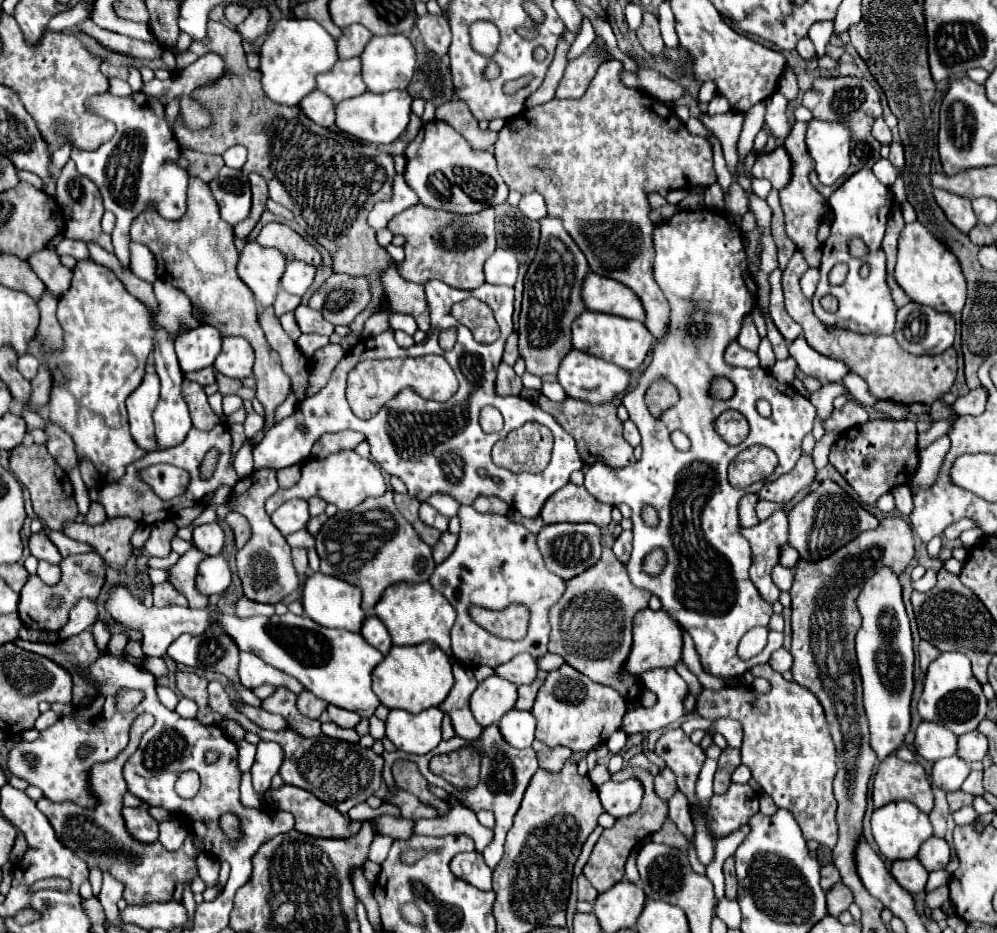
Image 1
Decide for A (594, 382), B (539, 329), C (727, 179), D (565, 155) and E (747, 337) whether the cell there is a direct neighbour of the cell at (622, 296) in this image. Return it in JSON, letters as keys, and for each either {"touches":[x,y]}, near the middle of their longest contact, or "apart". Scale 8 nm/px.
{"A":"apart","B":{"touches":[581,289]},"C":"apart","D":{"touches":[626,287]},"E":"apart"}

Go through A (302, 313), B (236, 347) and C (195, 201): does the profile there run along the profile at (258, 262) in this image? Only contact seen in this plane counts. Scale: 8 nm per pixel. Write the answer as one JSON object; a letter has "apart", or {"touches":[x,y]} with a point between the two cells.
{"A":"apart","B":"apart","C":{"touches":[245,284]}}

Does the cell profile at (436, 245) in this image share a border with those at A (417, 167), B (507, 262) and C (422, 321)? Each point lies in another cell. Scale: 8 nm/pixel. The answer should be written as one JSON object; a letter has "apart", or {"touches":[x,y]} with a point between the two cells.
{"A":{"touches":[452,212]},"B":{"touches":[484,264]},"C":{"touches":[406,279]}}

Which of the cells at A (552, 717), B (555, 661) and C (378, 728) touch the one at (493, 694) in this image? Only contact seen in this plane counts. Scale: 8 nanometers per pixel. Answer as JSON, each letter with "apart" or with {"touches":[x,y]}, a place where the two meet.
{"A":"apart","B":"apart","C":"apart"}

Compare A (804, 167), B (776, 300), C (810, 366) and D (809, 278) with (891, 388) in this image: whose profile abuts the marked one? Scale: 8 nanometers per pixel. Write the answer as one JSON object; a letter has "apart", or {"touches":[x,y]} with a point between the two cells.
{"A":{"touches":[804,257]},"B":{"touches":[786,308]},"C":{"touches":[825,355]},"D":{"touches":[801,287]}}

